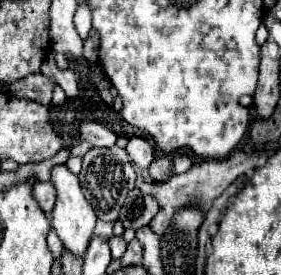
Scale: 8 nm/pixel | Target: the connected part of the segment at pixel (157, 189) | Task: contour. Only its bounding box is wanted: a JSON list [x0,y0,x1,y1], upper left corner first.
[139,151,257,237]

